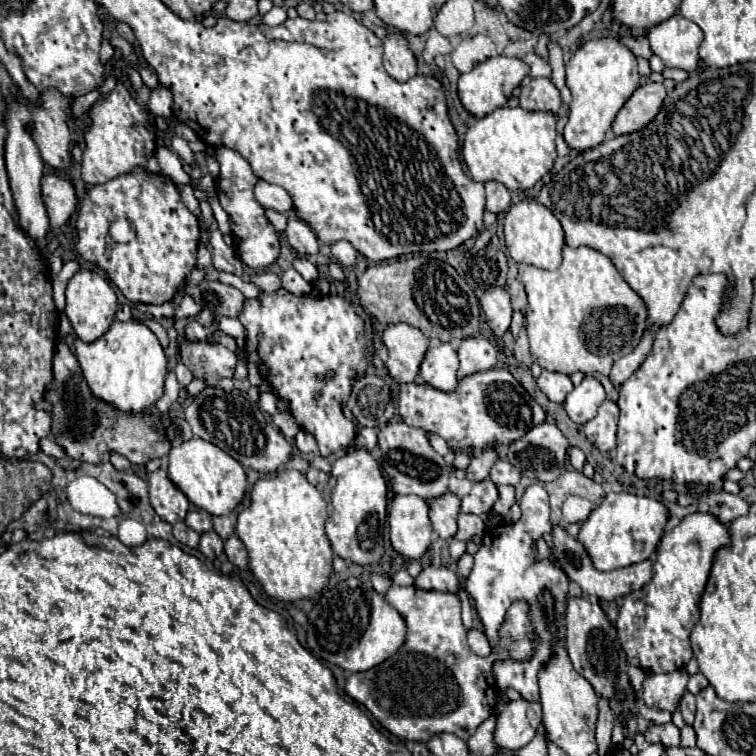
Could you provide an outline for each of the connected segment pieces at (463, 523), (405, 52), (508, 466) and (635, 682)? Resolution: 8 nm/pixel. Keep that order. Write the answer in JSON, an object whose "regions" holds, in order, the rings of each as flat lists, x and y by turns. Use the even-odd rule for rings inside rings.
{"regions":[[[460,513,458,517,458,533,454,535,454,539,470,539,474,535,482,537,486,531,484,519,480,515,470,515,470,513]],[[390,33,384,39,384,69,398,83,406,83,416,75,416,59,404,37,398,39]],[[498,459,490,471,490,479,496,483,496,485,518,485,520,483,520,477,522,473,508,461,502,461]],[[629,666,627,673,630,677,630,684,632,685,632,690,637,695,646,677,645,672,640,668]]]}

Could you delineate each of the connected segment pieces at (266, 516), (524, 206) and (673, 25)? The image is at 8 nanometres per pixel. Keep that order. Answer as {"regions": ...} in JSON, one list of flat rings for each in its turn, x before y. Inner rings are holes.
{"regions":[[[280,471,272,479,260,479,250,491,250,505,240,511,236,535,246,545,250,569,266,595,294,603,318,595,330,575,334,551,324,533,326,501,322,493,298,471]],[[534,199,518,201,508,209,508,215,504,219,504,241,510,257,516,263,534,265,548,271,558,269,562,263,562,247,564,247,562,225,548,207,544,207]],[[674,15,668,21,656,25,648,33,650,49,658,55,666,67,692,73,698,67,698,47,704,35,700,27,682,15]]]}

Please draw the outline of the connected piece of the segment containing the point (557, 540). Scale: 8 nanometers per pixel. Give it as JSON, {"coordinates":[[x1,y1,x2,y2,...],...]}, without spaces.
{"coordinates":[[560,525,552,527,552,543,554,545,550,549,548,559,554,563,554,567,562,569,568,575,570,581,580,585,584,595,598,597,598,599,604,599,604,601,614,601,614,599,624,597,624,595,628,595,632,591,638,591,638,587,644,587,652,579,652,563,650,561,642,561,642,563,636,563,636,565,620,567,620,569,614,569,614,571,598,571,590,563,590,557,586,555,586,549,582,547,582,543,578,543,576,537,570,537,568,531,564,527,560,527]]}

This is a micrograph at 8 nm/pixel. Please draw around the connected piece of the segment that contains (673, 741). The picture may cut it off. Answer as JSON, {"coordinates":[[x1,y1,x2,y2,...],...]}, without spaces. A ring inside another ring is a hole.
{"coordinates":[[666,723,666,725,652,725,646,731,646,741,648,743,662,743,664,747,678,747,680,745,680,729,674,723]]}

